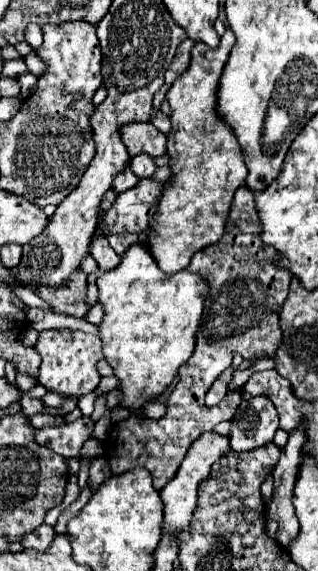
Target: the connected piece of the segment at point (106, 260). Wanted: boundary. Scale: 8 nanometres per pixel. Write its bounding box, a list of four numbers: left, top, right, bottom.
[90,237,120,271]

